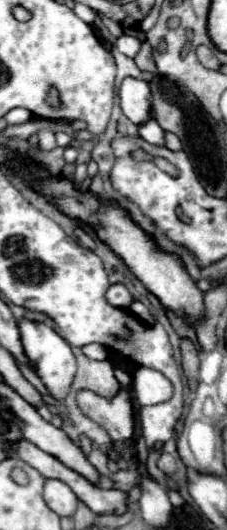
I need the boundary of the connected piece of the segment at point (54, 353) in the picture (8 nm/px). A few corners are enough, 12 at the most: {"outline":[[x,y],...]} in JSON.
{"outline":[[17,321],[23,351],[51,396],[67,396],[76,359],[49,325]]}

